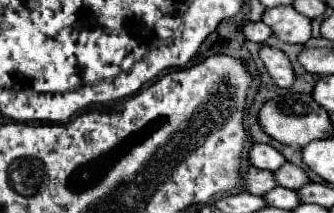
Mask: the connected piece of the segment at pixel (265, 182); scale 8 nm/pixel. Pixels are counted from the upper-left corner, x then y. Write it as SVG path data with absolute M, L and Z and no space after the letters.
M249 168L245 176L245 190L253 192L257 196L265 196L269 190L277 188L277 180L273 172L269 170L259 170L259 168Z

